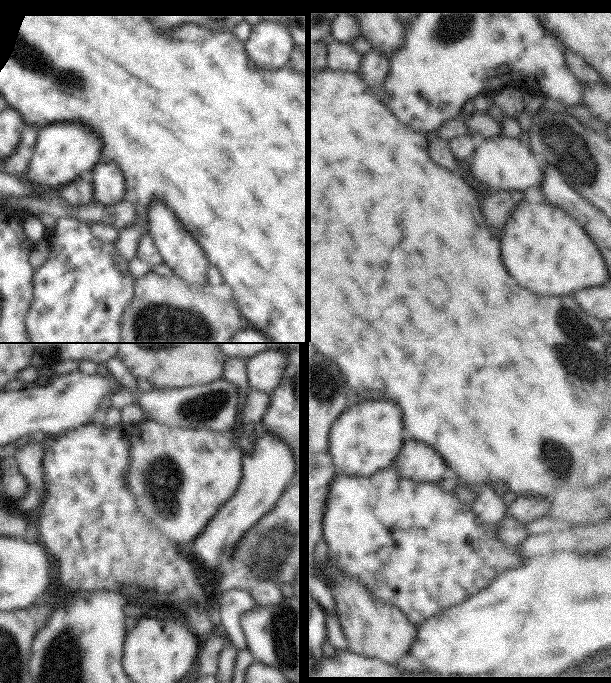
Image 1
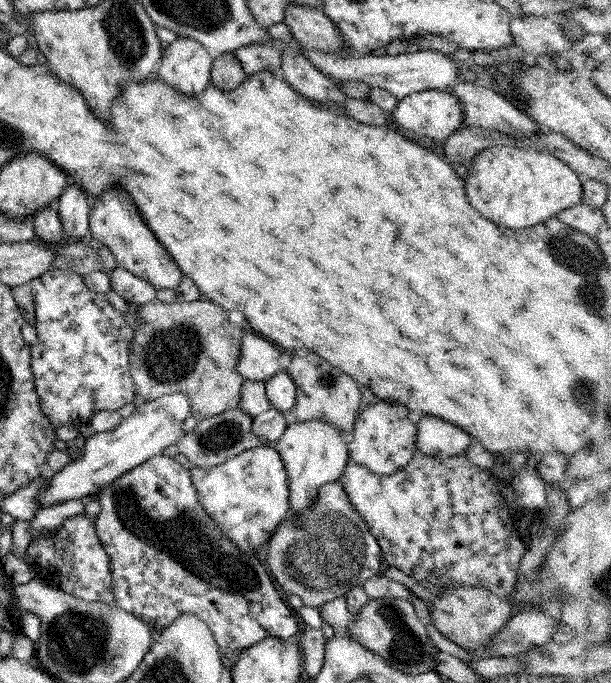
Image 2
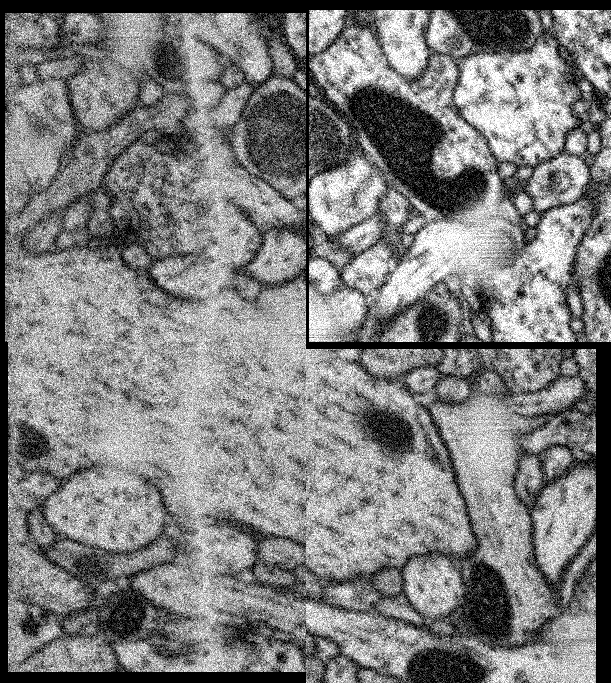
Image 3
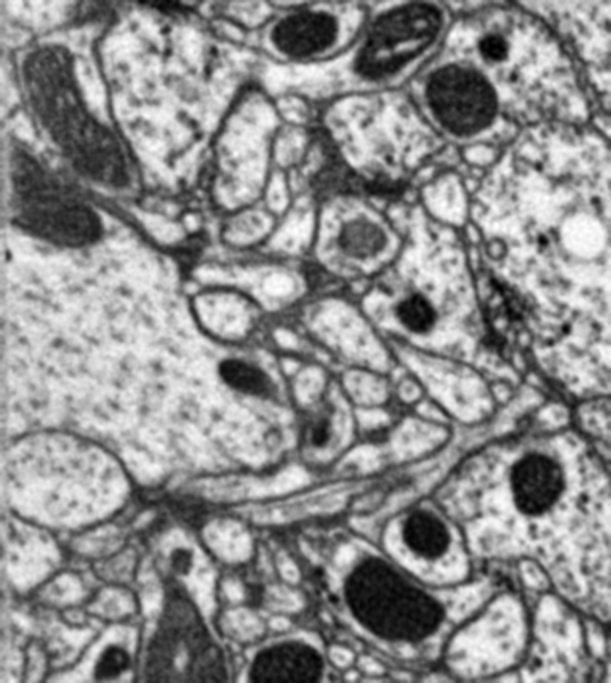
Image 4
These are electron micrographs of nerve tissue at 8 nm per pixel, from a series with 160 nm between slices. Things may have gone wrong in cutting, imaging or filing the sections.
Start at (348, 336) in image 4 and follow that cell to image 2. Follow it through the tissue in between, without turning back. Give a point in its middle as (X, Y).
(322, 393)

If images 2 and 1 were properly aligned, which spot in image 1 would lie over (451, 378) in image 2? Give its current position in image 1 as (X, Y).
(438, 411)

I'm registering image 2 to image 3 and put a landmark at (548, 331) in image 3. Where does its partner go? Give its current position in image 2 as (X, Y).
(66, 330)

